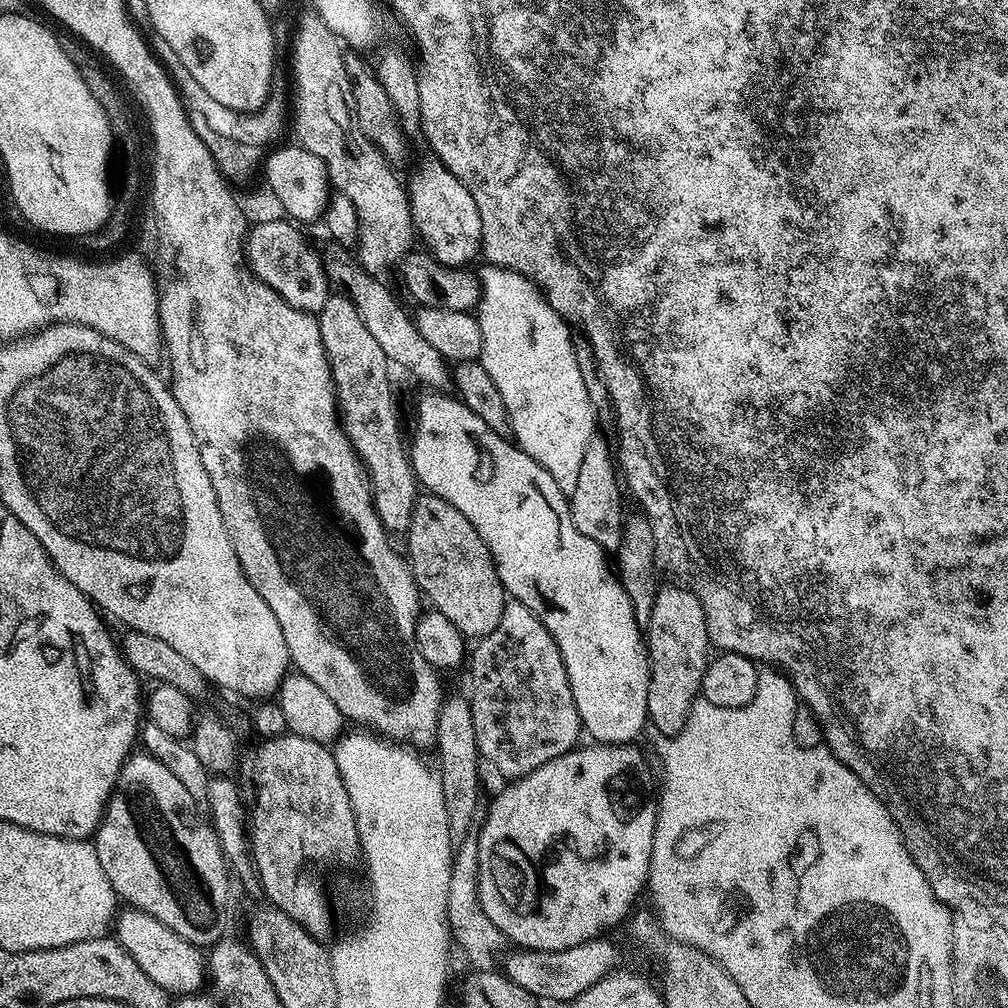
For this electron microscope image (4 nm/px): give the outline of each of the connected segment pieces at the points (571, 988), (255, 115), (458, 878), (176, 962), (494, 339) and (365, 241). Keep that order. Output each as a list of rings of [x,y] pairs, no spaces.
[[[608,938],[587,940],[578,946],[570,946],[570,950],[558,950],[557,952],[535,952],[529,948],[517,947],[508,957],[503,957],[502,971],[522,990],[526,990],[531,996],[544,1000],[565,1000],[571,1002],[578,998],[594,982],[598,982],[603,976],[608,975],[617,967],[616,948],[608,941]]]
[[[159,56],[158,59],[171,76],[172,83],[180,93],[187,111],[206,118],[206,126],[209,126],[214,134],[220,134],[224,138],[233,138],[234,141],[243,142],[246,145],[258,145],[266,148],[277,143],[285,126],[288,126],[290,94],[282,94],[282,98],[274,100],[274,90],[270,88],[266,102],[258,110],[252,112],[230,110],[229,107],[222,106],[221,102],[210,98],[210,94],[206,94],[206,90],[202,90],[202,86],[198,86],[198,82],[194,82],[194,77],[190,74],[190,70],[186,70],[186,66],[181,66],[180,72],[176,72],[176,68],[169,68],[172,60],[168,60],[168,56]]]
[[[480,803],[474,808],[470,824],[463,830],[461,842],[457,843],[453,853],[450,890],[447,891],[448,929],[451,930],[453,941],[466,954],[473,971],[491,971],[495,967],[500,950],[506,945],[506,938],[491,922],[482,909],[480,898],[480,871],[478,870],[478,842],[481,826],[485,824],[487,807]]]
[[[125,907],[115,917],[114,939],[130,954],[130,958],[134,958],[134,962],[138,962],[138,966],[142,966],[143,972],[153,982],[158,982],[158,986],[173,997],[189,996],[203,989],[206,983],[205,953],[197,945],[186,942],[186,938],[174,934],[170,926],[162,926],[158,918],[150,918],[150,914],[137,908]]]
[[[485,263],[483,267],[478,272],[480,303],[474,312],[484,335],[478,359],[482,366],[486,366],[486,374],[494,378],[494,386],[498,386],[502,393],[502,402],[506,402],[510,436],[516,447],[534,458],[538,466],[545,468],[550,478],[558,482],[558,490],[571,498],[578,483],[578,474],[582,474],[582,458],[586,455],[586,448],[598,432],[595,408],[586,394],[575,358],[573,329],[564,317],[557,314],[554,306],[550,306],[533,280],[527,280],[522,274],[497,264]]]
[[[309,12],[301,18],[290,52],[294,87],[292,126],[296,128],[300,146],[322,158],[331,187],[339,195],[350,198],[350,202],[354,202],[354,210],[358,210],[355,259],[371,276],[387,281],[388,268],[395,269],[400,259],[414,248],[408,190],[402,180],[392,173],[395,172],[393,165],[388,163],[384,153],[361,133],[356,123],[352,87],[346,74],[343,53],[339,37],[319,15]]]

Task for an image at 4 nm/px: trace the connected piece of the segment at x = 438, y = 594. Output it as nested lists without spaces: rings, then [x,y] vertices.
[[[421,495],[413,506],[406,540],[406,559],[427,603],[429,600],[435,611],[446,614],[465,638],[490,634],[502,618],[506,593],[487,542],[470,526],[466,514],[442,498]]]

